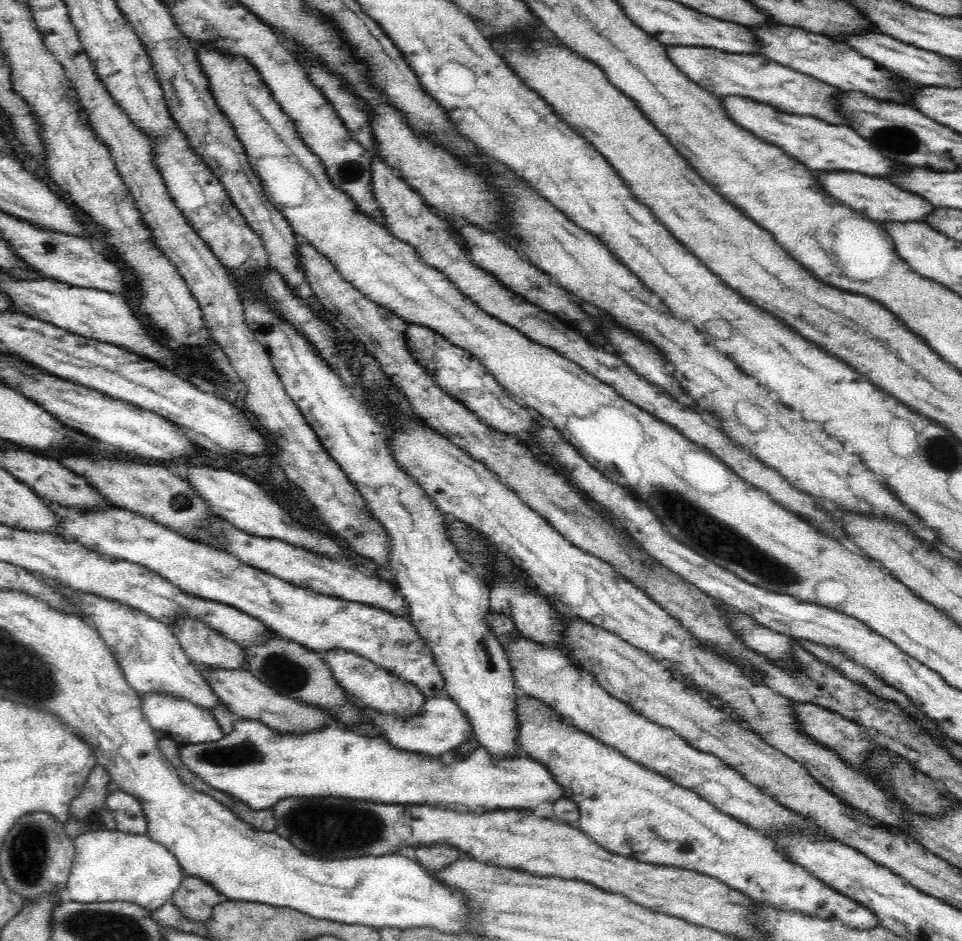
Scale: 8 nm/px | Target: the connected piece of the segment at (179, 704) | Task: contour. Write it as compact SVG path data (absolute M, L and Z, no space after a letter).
M150 694L142 698L142 712L154 730L162 730L174 743L209 743L223 737L212 712L202 710L185 700L178 700L163 694Z

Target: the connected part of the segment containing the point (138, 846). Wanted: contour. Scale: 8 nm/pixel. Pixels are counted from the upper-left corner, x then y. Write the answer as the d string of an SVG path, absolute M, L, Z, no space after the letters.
M92 830L74 838L75 856L67 884L71 900L81 903L128 902L154 912L171 902L172 895L180 888L184 878L175 856L146 834L130 835L118 830Z

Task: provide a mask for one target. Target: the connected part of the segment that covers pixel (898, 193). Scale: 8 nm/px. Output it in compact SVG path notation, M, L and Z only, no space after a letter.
M820 171L814 172L814 174L816 174L816 180L820 181L820 184L824 187L824 191L830 196L882 225L888 224L888 222L901 222L902 224L910 224L910 222L926 223L936 210L936 207L926 198L905 191L894 183L881 178L870 178L858 172Z

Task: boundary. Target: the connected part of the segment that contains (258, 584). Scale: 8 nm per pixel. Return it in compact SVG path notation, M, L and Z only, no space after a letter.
M49 504L49 508L62 520L62 536L66 535L66 538L71 538L73 542L80 542L90 551L100 552L114 559L142 564L145 568L166 577L172 581L172 584L178 585L182 591L238 608L260 620L276 636L287 638L319 655L328 650L343 650L350 654L357 654L382 670L413 684L426 699L447 697L446 680L442 678L442 671L436 665L432 649L426 644L426 640L418 635L417 629L411 622L403 617L394 616L387 610L342 600L335 596L326 596L307 588L298 588L260 569L243 564L233 555L188 540L160 524L134 515L130 510L114 507L92 515L92 512L88 514L78 509L64 509L56 504Z

